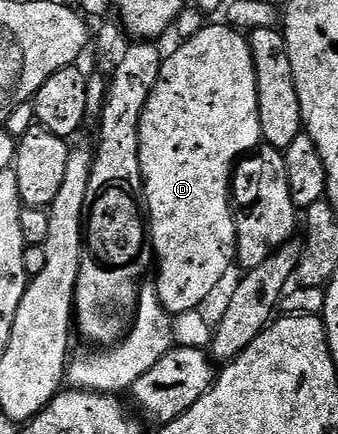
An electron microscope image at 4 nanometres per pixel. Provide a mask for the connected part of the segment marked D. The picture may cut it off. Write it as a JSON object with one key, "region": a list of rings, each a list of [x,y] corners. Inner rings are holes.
{"region":[[[207,23],[195,36],[189,37],[174,53],[165,57],[162,66],[162,76],[152,90],[138,127],[140,134],[140,162],[142,163],[142,187],[144,189],[144,208],[148,213],[148,240],[152,252],[158,255],[158,285],[156,291],[167,312],[175,317],[188,312],[197,312],[201,304],[218,288],[218,283],[226,276],[230,267],[235,267],[238,251],[238,226],[236,212],[232,207],[232,173],[235,171],[238,159],[245,152],[253,153],[263,143],[262,127],[260,126],[260,110],[258,109],[258,74],[254,65],[254,54],[250,49],[250,41],[237,28],[231,28],[229,23]]]}

